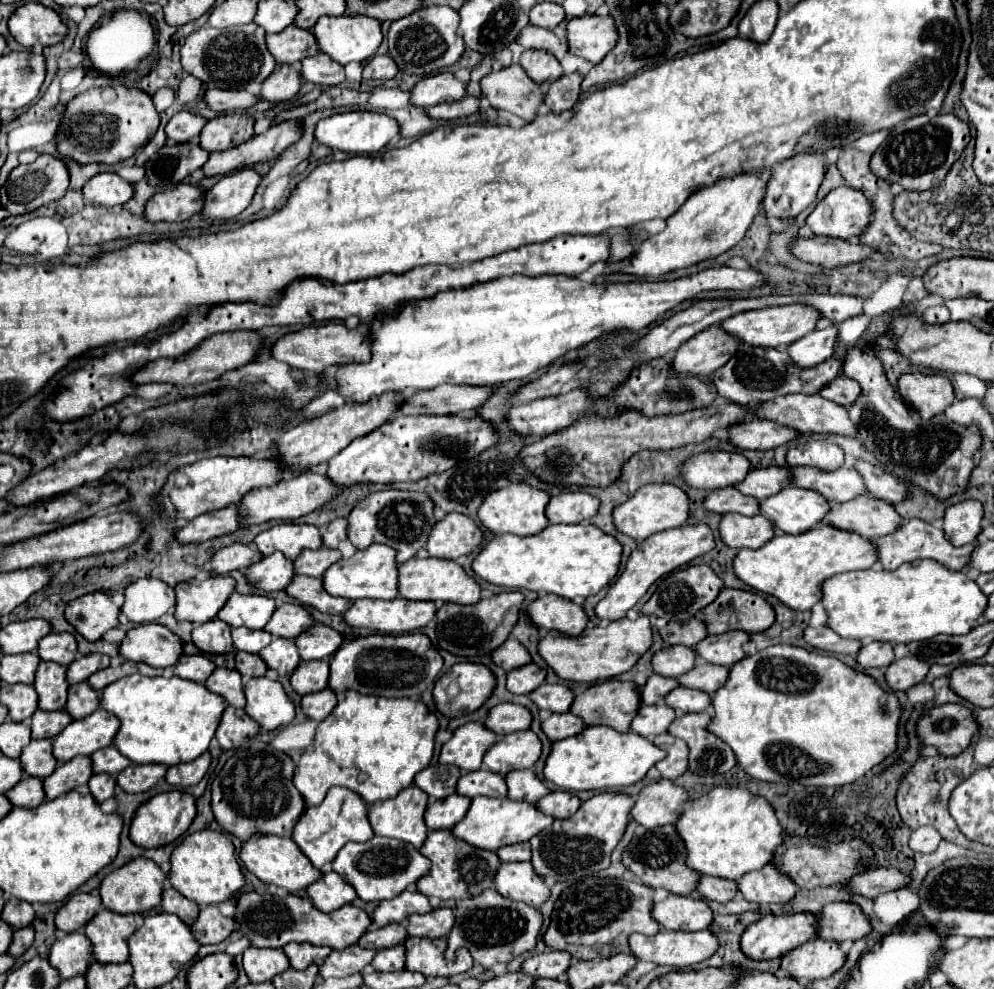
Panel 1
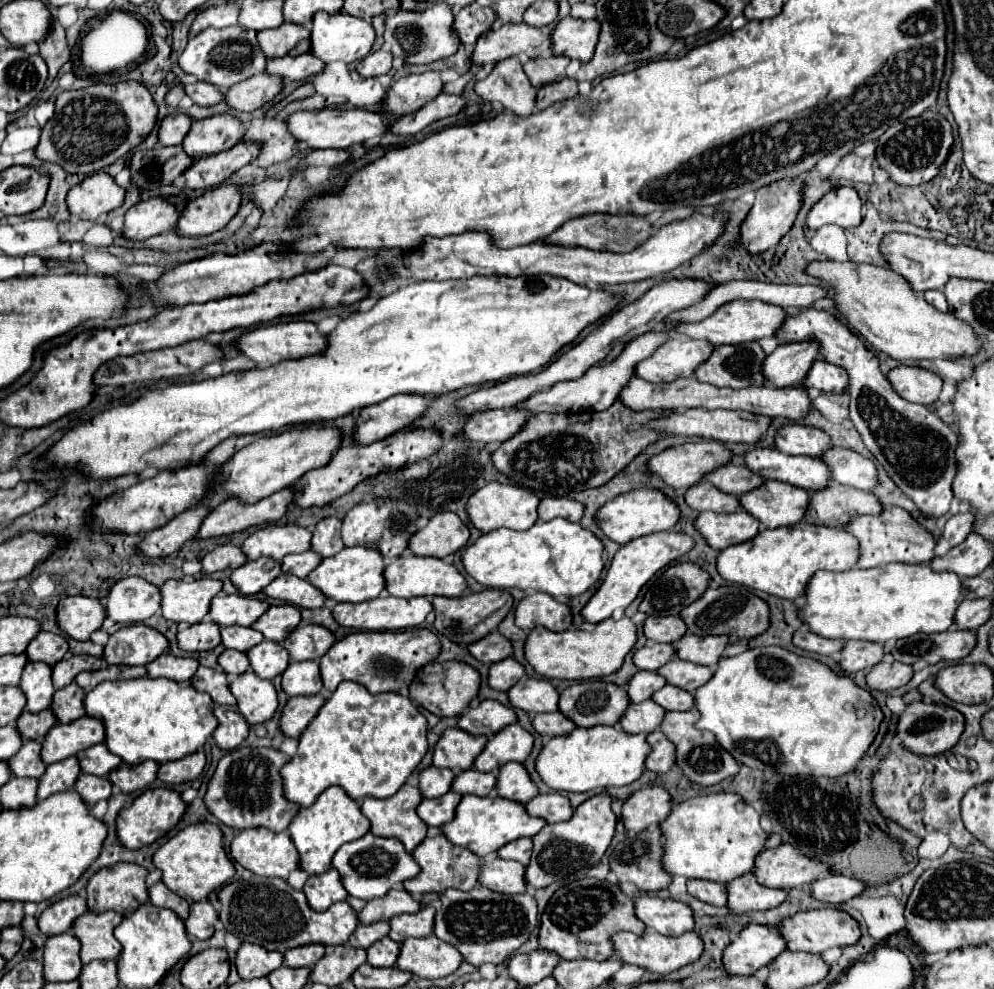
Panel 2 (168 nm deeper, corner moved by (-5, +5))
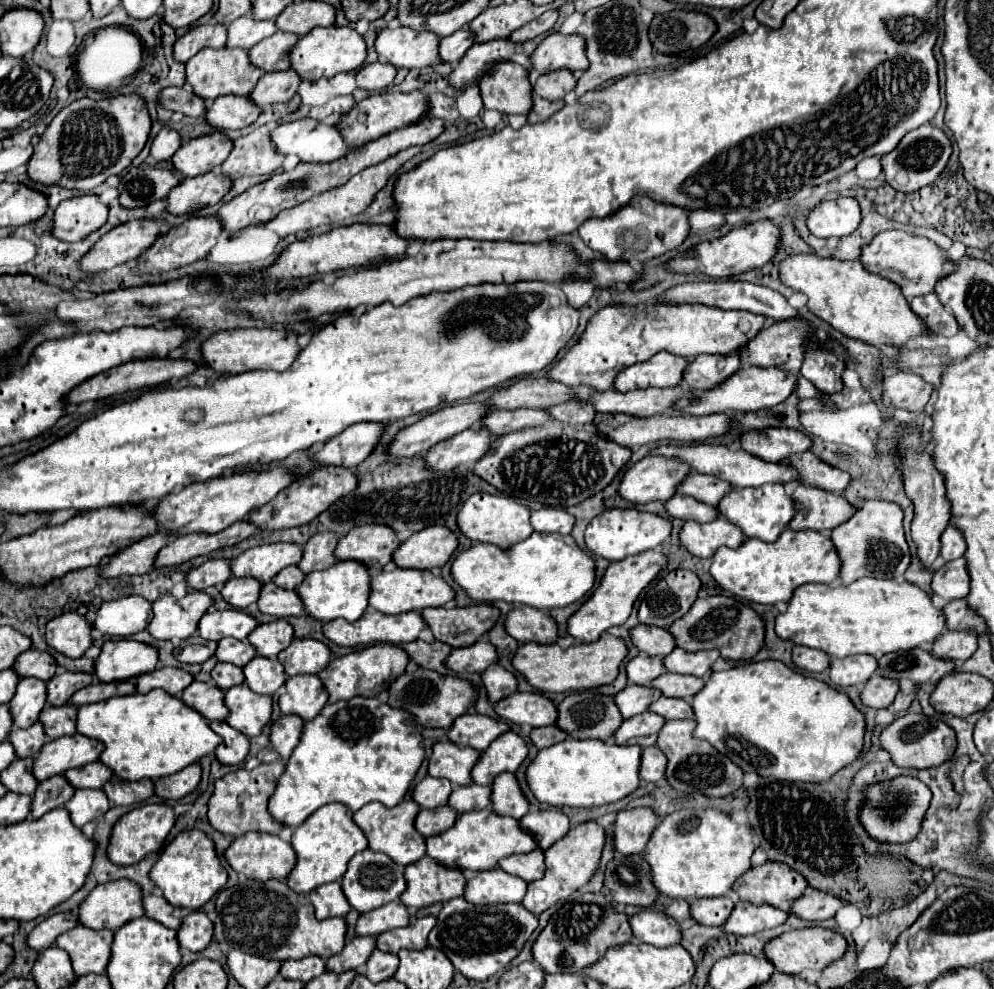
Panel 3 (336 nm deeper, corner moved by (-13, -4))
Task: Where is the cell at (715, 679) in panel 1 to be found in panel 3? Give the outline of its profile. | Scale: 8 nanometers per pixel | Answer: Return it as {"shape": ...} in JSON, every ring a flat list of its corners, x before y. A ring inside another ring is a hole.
{"shape":[[669,672,657,676,657,680,649,682,649,686,657,688,663,696,685,698,685,700,691,700,703,688,703,684,705,682,701,678,683,676,683,674,669,674]]}

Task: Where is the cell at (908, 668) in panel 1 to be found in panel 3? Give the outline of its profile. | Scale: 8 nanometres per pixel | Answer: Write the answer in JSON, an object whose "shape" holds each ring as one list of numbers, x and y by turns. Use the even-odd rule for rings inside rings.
{"shape":[[873,674,871,680,867,680,867,684,865,684,865,688,861,690,859,696,861,696,861,702,865,706,879,710,879,708,887,708,893,702,897,692,899,692,897,682]]}

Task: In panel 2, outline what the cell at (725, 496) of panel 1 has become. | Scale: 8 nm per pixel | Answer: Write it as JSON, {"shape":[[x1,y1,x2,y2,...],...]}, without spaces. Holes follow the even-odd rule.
{"shape":[[699,481,697,485,689,487,685,493,685,501,695,511,717,511,717,513,735,513,741,507,739,497,725,495,725,491,717,491,711,483]]}

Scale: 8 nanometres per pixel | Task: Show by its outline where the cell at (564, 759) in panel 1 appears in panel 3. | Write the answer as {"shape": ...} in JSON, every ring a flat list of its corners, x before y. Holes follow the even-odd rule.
{"shape":[[563,740,553,744,531,760,525,770,527,786,533,796,549,806,571,806,571,808,591,808,617,802,639,786,639,746,617,746,603,740]]}

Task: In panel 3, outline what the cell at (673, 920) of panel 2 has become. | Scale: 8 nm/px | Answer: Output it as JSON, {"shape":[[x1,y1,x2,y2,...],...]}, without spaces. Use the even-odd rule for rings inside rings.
{"shape":[[641,910,629,918,633,936,651,946,673,946,681,942,681,932,673,918,657,910]]}

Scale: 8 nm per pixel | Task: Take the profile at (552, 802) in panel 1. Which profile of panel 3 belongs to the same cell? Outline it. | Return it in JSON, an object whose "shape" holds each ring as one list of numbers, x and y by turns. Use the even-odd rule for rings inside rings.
{"shape":[[539,810,525,814,519,820,519,826,523,832,537,840,541,850,545,850,567,834,569,818,559,810]]}

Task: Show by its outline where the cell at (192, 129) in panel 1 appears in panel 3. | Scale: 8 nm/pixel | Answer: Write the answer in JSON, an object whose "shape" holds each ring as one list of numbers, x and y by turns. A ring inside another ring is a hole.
{"shape":[[161,128,161,132,157,134,157,138,151,142,151,150,149,156,155,162,167,162,171,160,171,156,179,150,181,146,181,136,173,130,173,128]]}

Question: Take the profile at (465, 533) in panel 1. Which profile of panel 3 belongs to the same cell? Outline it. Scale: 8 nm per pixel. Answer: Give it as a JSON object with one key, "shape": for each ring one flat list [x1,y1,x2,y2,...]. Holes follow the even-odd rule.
{"shape":[[429,526,405,542,393,552,393,562,399,568,435,570,441,568,457,548,457,536,441,526]]}

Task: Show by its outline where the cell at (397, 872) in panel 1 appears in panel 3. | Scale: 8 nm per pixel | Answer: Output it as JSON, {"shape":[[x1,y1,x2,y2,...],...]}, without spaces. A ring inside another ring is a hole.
{"shape":[[369,848,355,854,347,866,347,872,341,878,341,888,343,894,347,892,347,902,351,904,351,908,355,908,357,912,369,912,375,910,387,902,397,900,403,890,405,890,405,878,403,878,403,866,395,864,389,856,381,854,381,852,371,852]]}

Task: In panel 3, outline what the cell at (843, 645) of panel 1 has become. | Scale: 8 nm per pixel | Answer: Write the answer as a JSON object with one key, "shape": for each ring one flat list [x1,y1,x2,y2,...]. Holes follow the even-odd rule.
{"shape":[[793,646,791,660,803,672,815,674,815,672,823,672,829,668,829,656,825,656,825,652,817,652,817,650,805,648,805,646]]}

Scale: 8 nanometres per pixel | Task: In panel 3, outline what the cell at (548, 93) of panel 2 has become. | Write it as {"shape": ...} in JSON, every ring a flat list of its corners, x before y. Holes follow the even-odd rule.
{"shape":[[535,98,533,100,533,106,531,106,531,112,527,114,527,122,543,122,547,120,549,116,553,116,565,102,559,100,559,102,549,102,549,100,543,100,543,98]]}

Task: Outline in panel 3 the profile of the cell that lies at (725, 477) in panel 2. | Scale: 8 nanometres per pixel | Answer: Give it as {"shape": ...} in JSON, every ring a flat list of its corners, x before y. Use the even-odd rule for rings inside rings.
{"shape":[[689,474,679,486,677,492,685,496,693,496,695,500,701,500,703,504,717,504,727,492,729,484,713,478,713,476,701,476,701,474]]}

